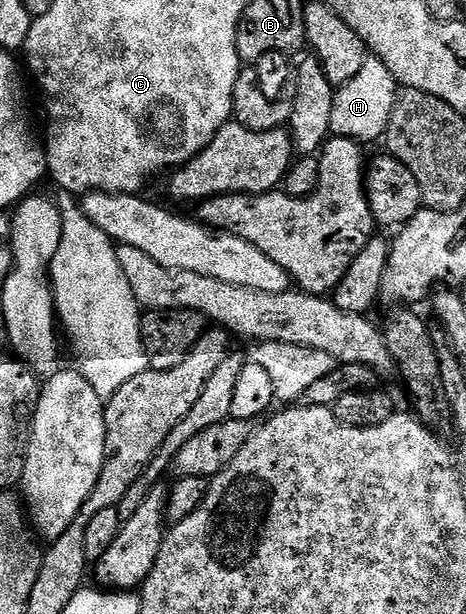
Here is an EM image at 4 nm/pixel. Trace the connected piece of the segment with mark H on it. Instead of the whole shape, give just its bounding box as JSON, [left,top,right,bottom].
[331,57,399,144]

